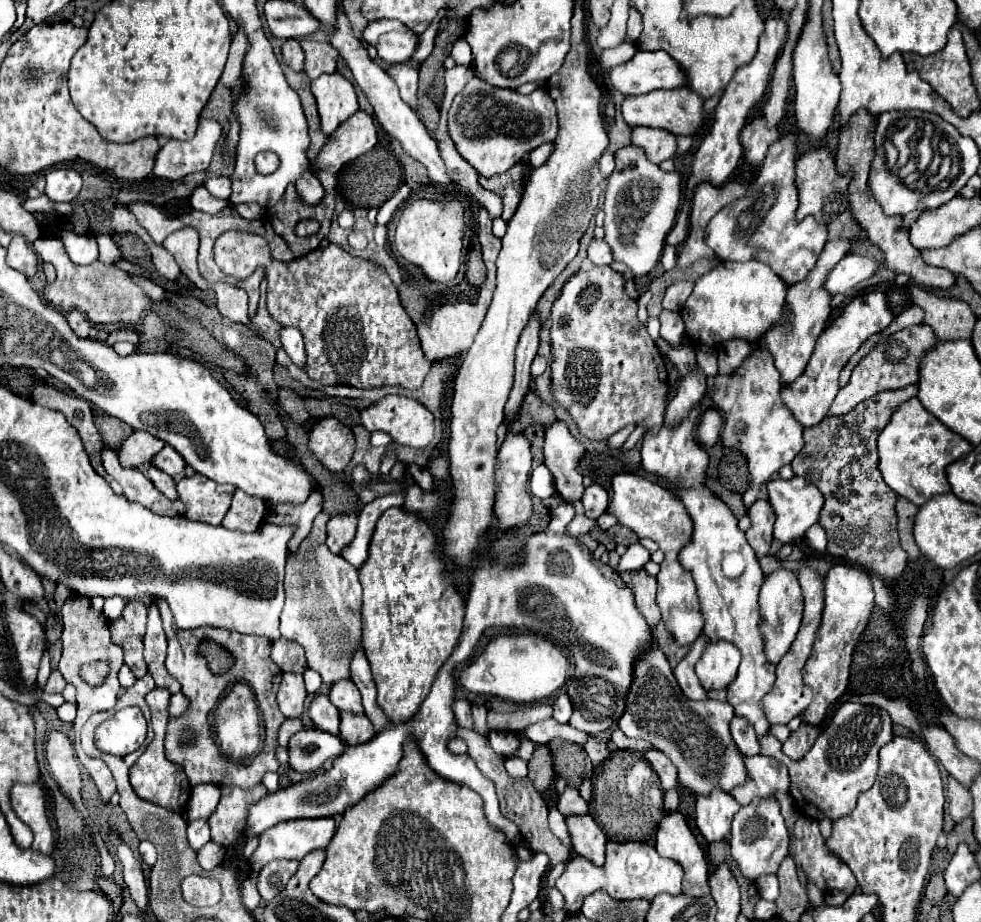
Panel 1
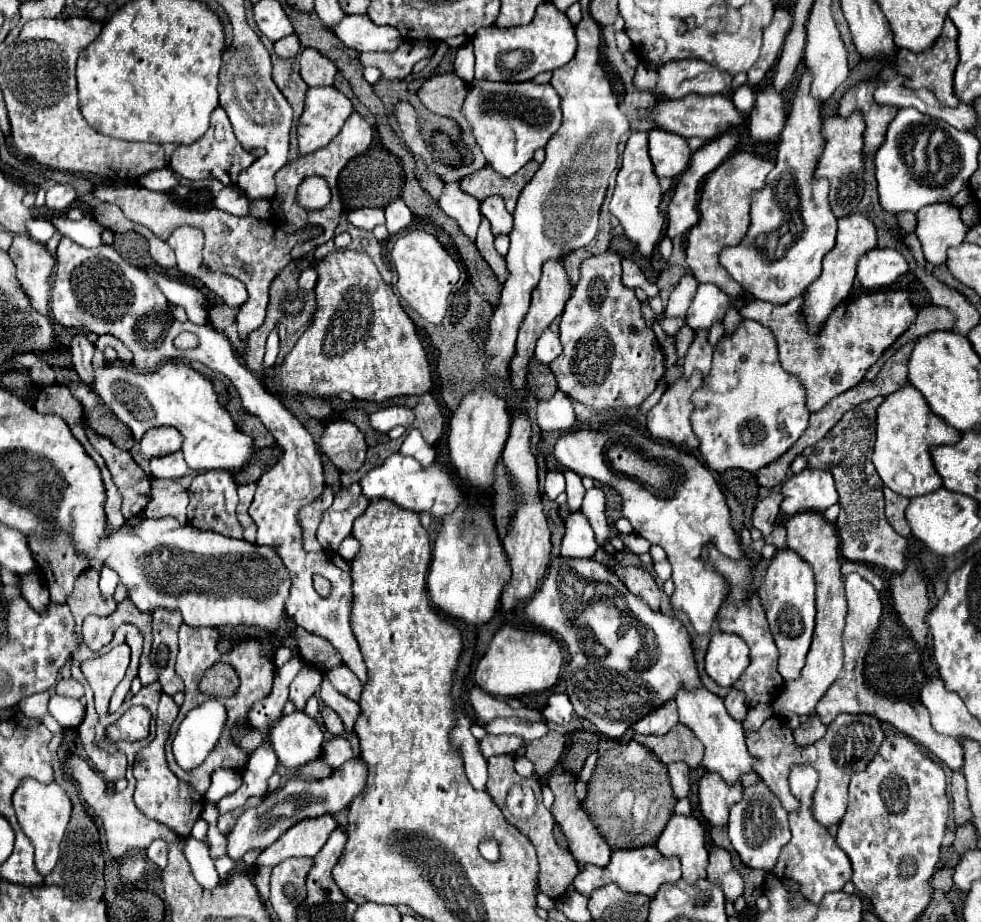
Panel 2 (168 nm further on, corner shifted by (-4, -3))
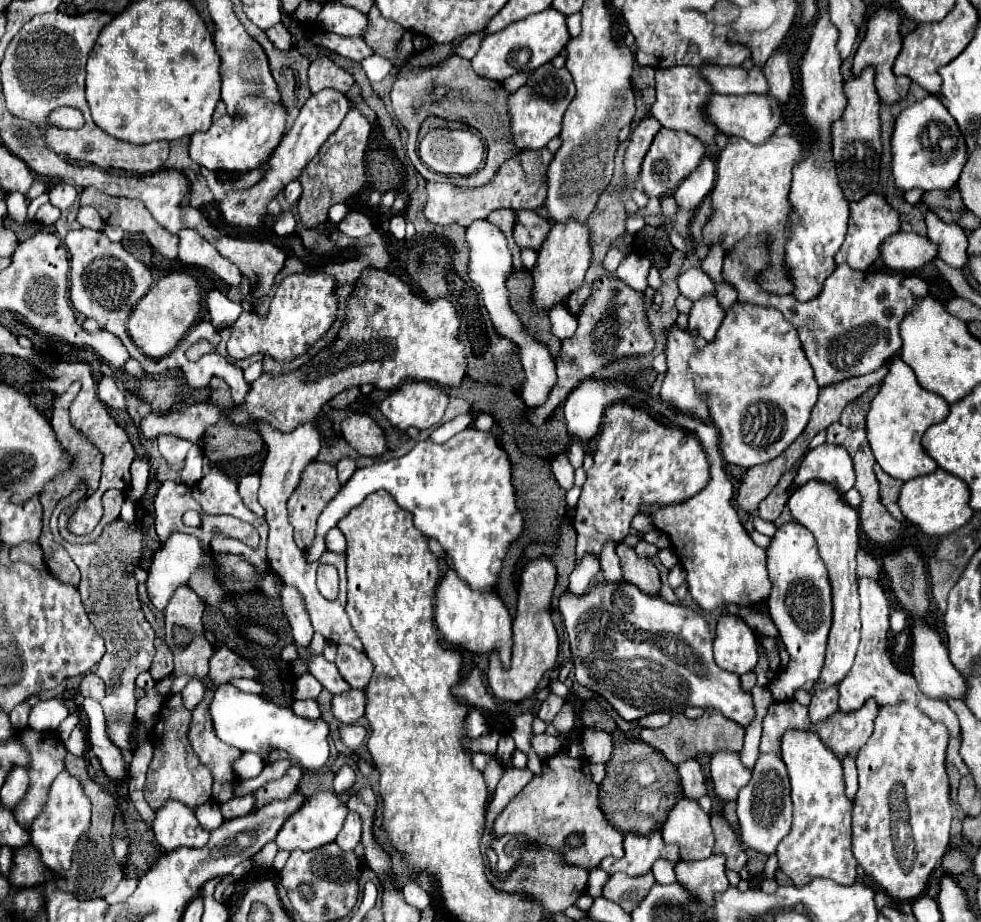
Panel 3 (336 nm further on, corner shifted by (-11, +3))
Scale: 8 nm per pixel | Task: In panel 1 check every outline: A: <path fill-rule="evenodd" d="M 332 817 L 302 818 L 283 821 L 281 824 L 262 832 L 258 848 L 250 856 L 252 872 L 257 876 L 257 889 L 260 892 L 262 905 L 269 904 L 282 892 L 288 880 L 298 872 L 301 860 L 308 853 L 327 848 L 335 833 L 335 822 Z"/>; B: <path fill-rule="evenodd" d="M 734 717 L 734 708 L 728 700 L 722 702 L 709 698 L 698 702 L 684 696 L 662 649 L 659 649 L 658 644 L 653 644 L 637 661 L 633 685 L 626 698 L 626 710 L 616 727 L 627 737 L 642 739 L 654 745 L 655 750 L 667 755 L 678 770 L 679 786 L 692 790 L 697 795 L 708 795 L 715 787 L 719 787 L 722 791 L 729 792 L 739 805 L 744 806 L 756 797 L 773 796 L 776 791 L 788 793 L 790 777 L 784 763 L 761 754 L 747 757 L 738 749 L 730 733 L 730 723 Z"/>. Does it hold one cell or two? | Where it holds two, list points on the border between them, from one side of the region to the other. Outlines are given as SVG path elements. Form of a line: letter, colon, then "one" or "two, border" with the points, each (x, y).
A: two, border (300, 861), (289, 858), (270, 860), (256, 873)
B: two, border (743, 755), (742, 765), (746, 771), (746, 779), (728, 791)

